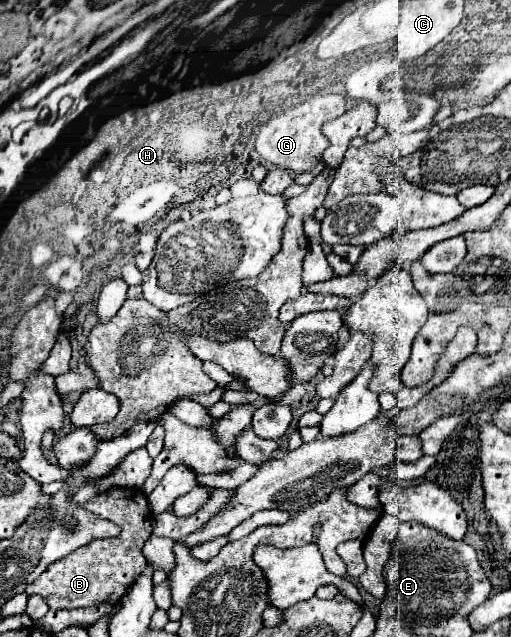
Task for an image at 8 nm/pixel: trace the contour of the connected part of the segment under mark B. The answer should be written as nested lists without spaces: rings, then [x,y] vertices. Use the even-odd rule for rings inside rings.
[[[112,488],[96,494],[84,504],[84,510],[94,512],[120,526],[120,534],[112,538],[96,538],[86,546],[74,550],[66,558],[60,558],[44,574],[26,588],[26,594],[42,596],[52,610],[62,608],[82,608],[100,604],[118,604],[128,588],[146,568],[142,554],[144,542],[152,534],[152,512],[148,508],[148,498],[134,488]]]

